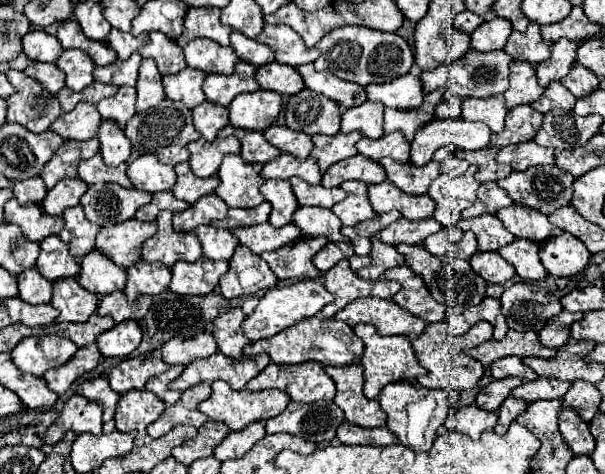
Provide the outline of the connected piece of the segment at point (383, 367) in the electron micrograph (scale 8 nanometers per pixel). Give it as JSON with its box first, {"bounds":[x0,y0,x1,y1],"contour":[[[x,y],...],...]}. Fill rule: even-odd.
{"bounds":[353,324,425,398],"contour":[[[359,324],[357,328],[353,328],[355,334],[363,340],[365,350],[361,354],[361,364],[365,368],[365,386],[363,386],[363,394],[367,398],[377,398],[379,392],[383,390],[383,386],[387,386],[389,382],[397,382],[397,380],[413,380],[421,374],[425,374],[425,368],[419,364],[419,360],[415,358],[415,352],[411,348],[411,340],[407,336],[395,334],[395,336],[383,336],[377,332],[377,328],[373,324]]]}

